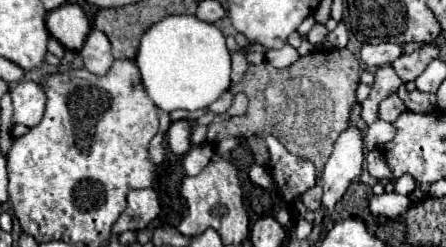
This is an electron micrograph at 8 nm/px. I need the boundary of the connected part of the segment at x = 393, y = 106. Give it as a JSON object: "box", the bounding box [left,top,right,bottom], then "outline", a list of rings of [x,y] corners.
{"box":[378,94,406,122],"outline":[[[392,94],[388,96],[386,100],[380,102],[380,108],[378,108],[378,118],[380,120],[386,120],[386,122],[394,122],[398,118],[398,114],[402,114],[406,110],[404,102],[398,98],[398,94]]]}

